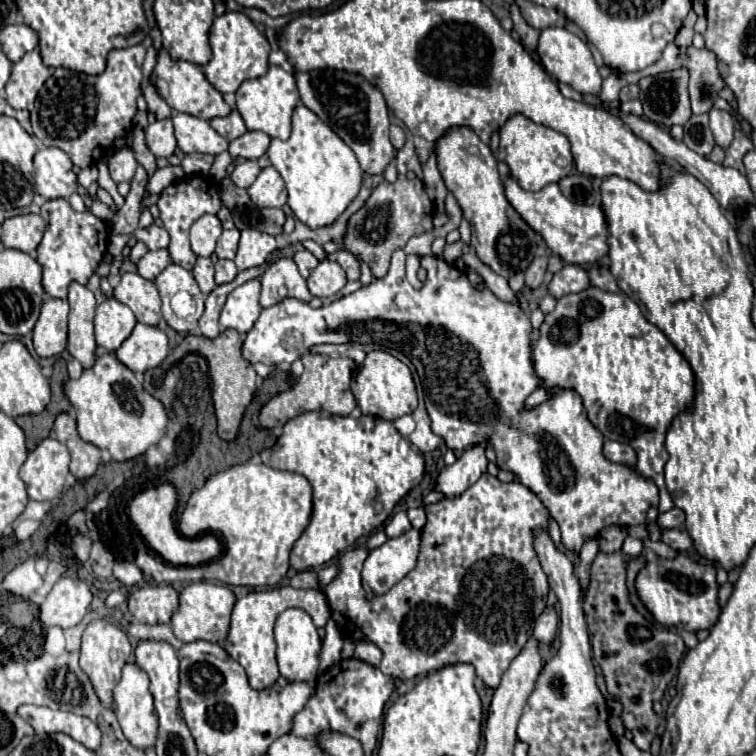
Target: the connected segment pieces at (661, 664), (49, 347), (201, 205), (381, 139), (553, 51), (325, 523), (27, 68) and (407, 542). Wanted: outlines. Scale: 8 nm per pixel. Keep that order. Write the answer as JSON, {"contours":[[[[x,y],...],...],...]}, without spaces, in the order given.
{"contours":[[[[598,552],[590,564],[590,584],[584,590],[584,614],[592,634],[594,660],[600,664],[610,694],[620,696],[624,726],[632,732],[634,744],[640,750],[650,750],[650,742],[658,730],[660,716],[654,714],[652,702],[660,700],[678,674],[678,664],[686,654],[682,638],[674,632],[660,630],[648,622],[630,602],[626,586],[624,554]]],[[[46,298],[40,318],[34,326],[34,350],[40,358],[58,356],[66,350],[68,302]]],[[[188,176],[186,180],[178,182],[178,184],[170,184],[168,188],[162,190],[156,206],[160,210],[160,218],[164,222],[164,228],[170,234],[170,244],[168,244],[168,252],[174,264],[192,270],[196,264],[196,254],[190,248],[190,240],[188,240],[188,230],[190,226],[204,214],[216,214],[220,210],[220,192],[218,186],[202,176]]],[[[312,70],[294,72],[300,100],[322,122],[326,122],[358,156],[362,170],[370,176],[384,174],[386,166],[396,158],[396,150],[388,138],[388,108],[380,90],[366,82],[360,74],[348,74],[342,70]]],[[[544,28],[540,32],[540,40],[538,40],[538,56],[540,56],[546,72],[552,78],[556,78],[558,82],[570,84],[580,94],[600,94],[602,76],[594,64],[594,58],[590,54],[588,46],[576,34],[568,32],[566,28]]],[[[324,412],[300,414],[284,426],[282,436],[270,450],[268,462],[264,460],[264,464],[276,470],[298,472],[306,476],[314,488],[314,512],[310,526],[294,544],[290,554],[290,566],[296,570],[310,570],[328,564],[360,536],[372,534],[386,522],[394,506],[424,478],[422,454],[412,448],[412,444],[394,428],[392,422],[376,416],[362,416],[362,420],[354,420],[352,416],[332,416]]],[[[32,50],[24,54],[24,58],[12,66],[12,76],[6,84],[8,104],[14,110],[24,110],[28,104],[36,100],[38,90],[44,86],[48,78],[50,70],[44,66],[40,52]]],[[[412,528],[408,534],[390,538],[386,544],[372,550],[362,568],[366,594],[384,594],[408,572],[412,572],[418,562],[420,544],[420,532]]]]}

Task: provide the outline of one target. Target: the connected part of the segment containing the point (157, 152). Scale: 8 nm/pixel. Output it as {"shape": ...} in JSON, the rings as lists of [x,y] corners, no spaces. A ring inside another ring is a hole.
{"shape":[[[172,118],[156,120],[154,124],[148,124],[144,132],[146,132],[146,144],[154,156],[168,158],[176,150],[176,136],[174,136]]]}

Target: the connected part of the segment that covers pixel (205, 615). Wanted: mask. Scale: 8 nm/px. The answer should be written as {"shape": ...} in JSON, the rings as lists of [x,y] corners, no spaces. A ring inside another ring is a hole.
{"shape":[[[210,582],[188,584],[180,592],[180,606],[178,606],[176,614],[172,616],[172,630],[174,630],[176,638],[182,642],[208,640],[208,642],[222,644],[228,636],[230,614],[232,614],[234,602],[236,602],[236,596],[226,586],[218,586],[218,584],[210,584]]]}

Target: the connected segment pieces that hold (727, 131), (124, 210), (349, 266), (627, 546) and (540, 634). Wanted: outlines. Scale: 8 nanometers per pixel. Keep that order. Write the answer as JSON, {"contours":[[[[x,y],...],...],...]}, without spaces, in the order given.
{"contours":[[[[710,110],[710,128],[714,132],[714,140],[718,146],[728,148],[732,142],[732,134],[734,134],[734,118],[730,112],[724,110]]],[[[138,164],[136,176],[132,180],[132,188],[126,196],[126,204],[116,212],[116,216],[110,220],[110,228],[114,234],[134,234],[138,228],[140,218],[140,202],[144,196],[144,188],[148,184],[148,172],[142,164]]],[[[342,250],[342,252],[332,252],[332,254],[328,254],[328,260],[338,262],[338,264],[344,268],[344,272],[348,274],[348,280],[358,280],[358,276],[360,276],[360,266],[358,266],[358,260],[356,260],[354,254],[350,254],[350,252],[346,252],[346,250]]],[[[628,536],[626,540],[624,540],[624,546],[622,546],[622,552],[626,554],[626,556],[630,556],[630,558],[636,558],[636,556],[640,556],[640,552],[644,550],[644,544],[642,544],[642,540],[638,540],[638,538],[632,538],[632,536]]],[[[546,606],[544,612],[540,614],[540,618],[536,620],[536,626],[534,626],[532,636],[534,636],[538,642],[552,642],[554,636],[556,636],[556,628],[558,628],[556,608],[554,608],[554,606]]]]}

